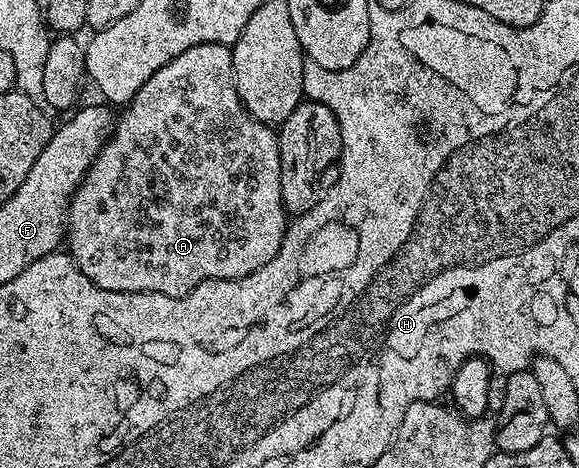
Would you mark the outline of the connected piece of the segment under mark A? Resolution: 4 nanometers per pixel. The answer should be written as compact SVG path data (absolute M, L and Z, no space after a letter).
M214 42L211 44L199 44L195 48L187 48L187 52L175 56L175 60L171 60L166 66L159 68L159 72L155 72L155 76L151 76L151 80L147 80L147 84L143 84L143 88L139 88L139 92L135 92L135 96L122 110L125 111L119 114L119 117L116 119L115 129L109 141L102 146L99 156L93 161L91 168L85 173L85 178L78 184L72 200L69 201L67 253L72 256L74 264L83 272L83 276L87 276L87 280L94 282L100 290L110 290L111 292L151 292L152 294L182 298L187 292L195 289L200 282L206 282L212 278L242 278L259 268L263 268L263 264L267 264L267 260L271 260L275 256L275 252L279 252L287 229L287 211L285 205L281 202L283 200L283 192L279 184L279 144L277 143L277 134L274 127L265 126L259 120L255 120L246 112L245 105L239 100L239 92L235 88L235 80L233 79L232 49L223 44L215 44Z

